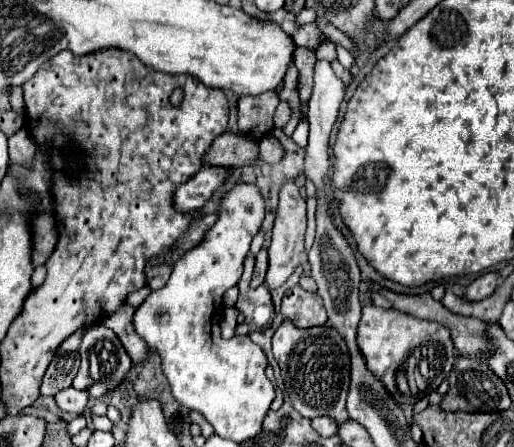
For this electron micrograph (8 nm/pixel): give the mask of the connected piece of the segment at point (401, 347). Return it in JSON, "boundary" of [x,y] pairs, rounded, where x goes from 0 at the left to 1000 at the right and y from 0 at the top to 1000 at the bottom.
{"boundary":[[[726,680],[710,685],[695,752],[718,823],[741,841],[749,868],[757,868],[780,908],[807,904],[811,895],[850,877],[893,796],[874,734],[839,716],[804,711],[800,702],[768,689],[733,689]]]}

